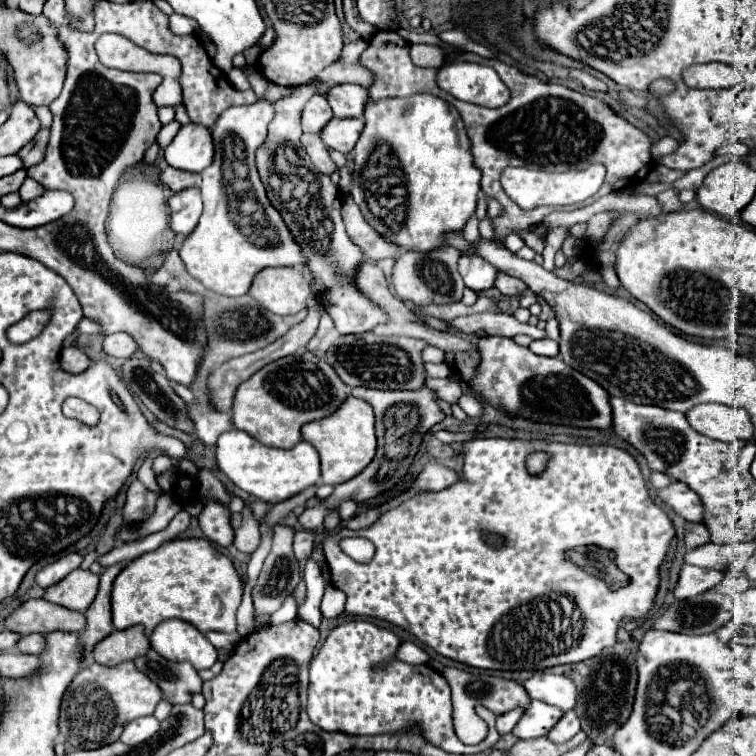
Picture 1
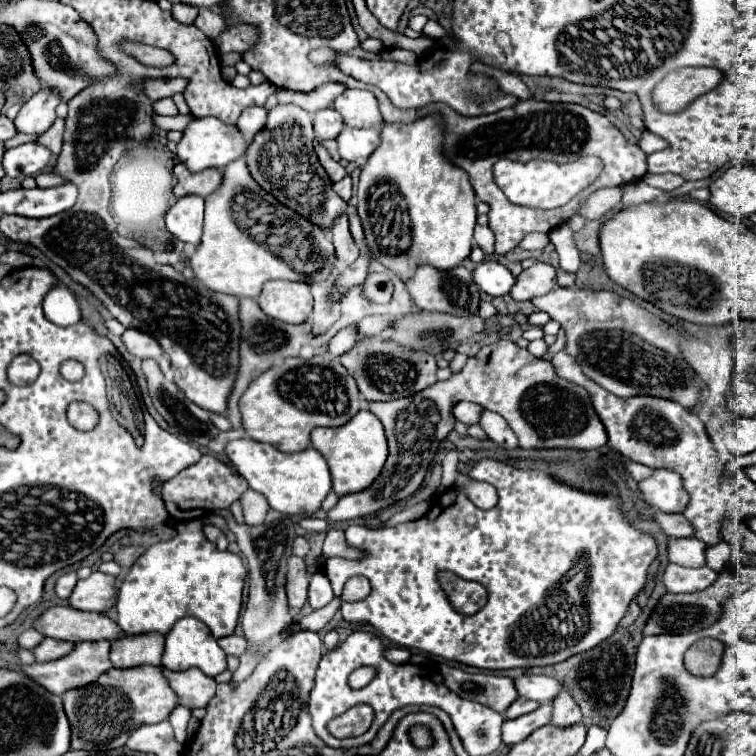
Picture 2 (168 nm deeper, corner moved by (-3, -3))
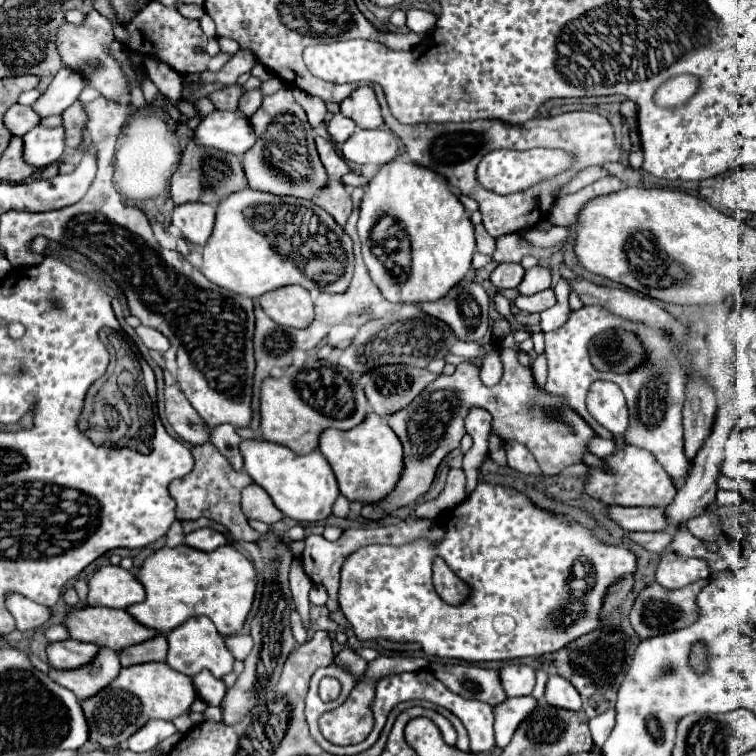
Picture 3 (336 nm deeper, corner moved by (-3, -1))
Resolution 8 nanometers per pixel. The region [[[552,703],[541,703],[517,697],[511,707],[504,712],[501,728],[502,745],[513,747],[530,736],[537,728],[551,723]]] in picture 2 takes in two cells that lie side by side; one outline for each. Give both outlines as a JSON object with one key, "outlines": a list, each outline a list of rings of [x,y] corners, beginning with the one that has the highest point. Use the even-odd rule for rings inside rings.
{"outlines":[[[[517,697],[517,700],[511,704],[511,707],[504,712],[504,719],[513,719],[518,716],[523,716],[523,714],[537,710],[539,706],[541,706],[541,702]]],[[[541,703],[533,712],[523,714],[513,719],[504,719],[501,728],[502,745],[505,748],[513,747],[530,736],[537,728],[551,723],[552,703]]]]}

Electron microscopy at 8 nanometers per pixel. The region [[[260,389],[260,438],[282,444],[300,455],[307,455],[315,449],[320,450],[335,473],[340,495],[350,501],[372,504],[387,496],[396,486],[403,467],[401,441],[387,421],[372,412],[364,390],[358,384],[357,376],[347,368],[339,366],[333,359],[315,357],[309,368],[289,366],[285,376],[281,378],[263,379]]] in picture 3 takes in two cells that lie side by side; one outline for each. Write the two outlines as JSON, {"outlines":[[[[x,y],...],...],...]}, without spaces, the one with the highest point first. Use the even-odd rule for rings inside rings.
{"outlines":[[[[315,357],[309,368],[289,366],[281,378],[263,379],[260,389],[260,438],[282,444],[300,455],[318,449],[323,430],[352,430],[371,411],[357,376],[333,359]]],[[[372,410],[352,430],[327,428],[319,437],[318,450],[335,473],[340,495],[350,501],[372,504],[389,494],[399,481],[403,467],[403,447],[382,416]]]]}

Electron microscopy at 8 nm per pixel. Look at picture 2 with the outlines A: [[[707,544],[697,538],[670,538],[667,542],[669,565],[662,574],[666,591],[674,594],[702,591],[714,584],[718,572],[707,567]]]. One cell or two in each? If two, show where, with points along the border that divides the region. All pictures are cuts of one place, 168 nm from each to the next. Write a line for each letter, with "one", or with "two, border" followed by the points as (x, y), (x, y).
A: two, border (669, 563), (678, 563), (692, 567), (706, 565)

